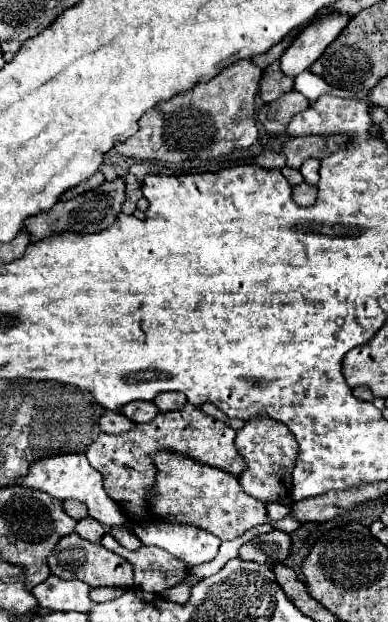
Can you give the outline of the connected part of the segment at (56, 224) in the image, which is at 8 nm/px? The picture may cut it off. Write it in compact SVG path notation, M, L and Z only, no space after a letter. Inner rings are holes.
M95 173L87 183L61 195L61 199L71 199L71 201L59 201L51 211L31 215L31 219L27 219L23 229L31 235L33 241L41 241L43 237L53 237L53 235L61 235L61 233L99 233L99 231L105 231L115 221L115 217L121 213L121 205L125 201L125 181L123 179L107 181L107 183L103 183L103 181L105 181L105 177L101 173ZM87 189L93 189L93 191L87 191Z

